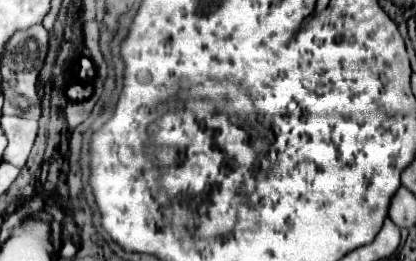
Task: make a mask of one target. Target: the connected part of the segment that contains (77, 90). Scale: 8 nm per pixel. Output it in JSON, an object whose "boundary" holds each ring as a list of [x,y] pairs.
{"boundary":[[[74,82],[66,88],[66,98],[72,100],[72,102],[80,102],[80,100],[86,100],[92,96],[92,84],[90,82]]]}

